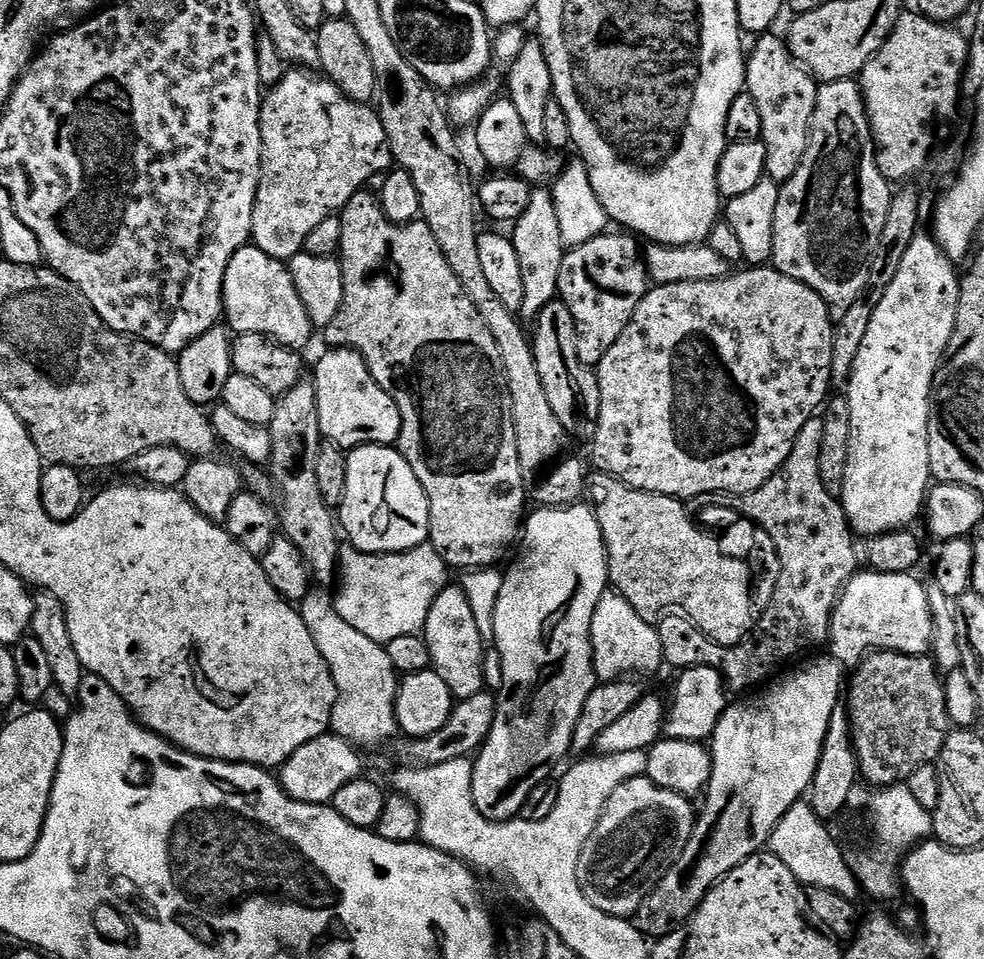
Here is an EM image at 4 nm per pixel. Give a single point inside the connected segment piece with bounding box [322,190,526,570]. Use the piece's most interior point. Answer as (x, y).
(402, 309)

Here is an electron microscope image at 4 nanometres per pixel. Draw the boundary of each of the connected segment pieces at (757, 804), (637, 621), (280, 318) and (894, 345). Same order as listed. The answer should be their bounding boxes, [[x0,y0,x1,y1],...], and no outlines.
[[638,654,846,938],[592,590,664,682],[222,246,314,350],[838,234,961,538]]

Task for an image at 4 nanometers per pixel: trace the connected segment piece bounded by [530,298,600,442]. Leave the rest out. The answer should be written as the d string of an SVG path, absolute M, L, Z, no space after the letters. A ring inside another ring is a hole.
M559 298L552 300L534 321L536 333L530 336L534 350L534 362L538 362L538 374L542 377L542 387L546 390L546 398L558 422L577 441L592 441L598 430L598 414L600 413L600 391L596 381L596 373L585 366L582 358L578 358L574 317L566 310Z

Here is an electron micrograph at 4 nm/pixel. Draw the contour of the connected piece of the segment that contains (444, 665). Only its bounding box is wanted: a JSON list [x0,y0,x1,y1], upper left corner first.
[422,585,486,701]

